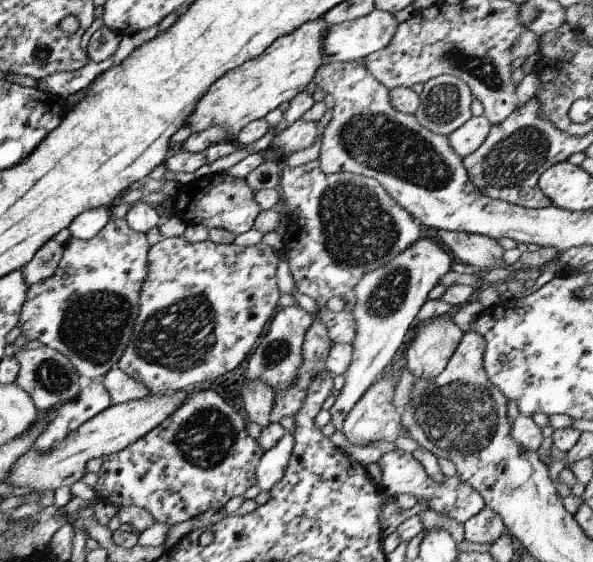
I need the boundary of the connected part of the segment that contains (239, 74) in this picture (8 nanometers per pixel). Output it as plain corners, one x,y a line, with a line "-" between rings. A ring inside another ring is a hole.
309,20
286,36
278,37
254,58
228,69
205,90
192,112
185,118
184,125
191,133
199,133
207,128
224,129
227,141
231,141
250,121
265,117
283,101
291,101
305,90
314,79
315,70
322,63
322,35
327,27

